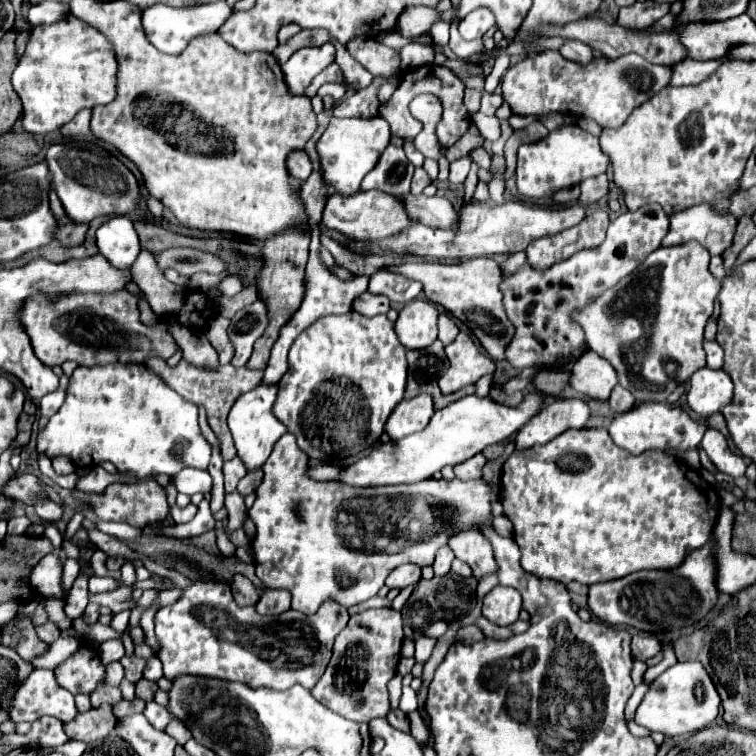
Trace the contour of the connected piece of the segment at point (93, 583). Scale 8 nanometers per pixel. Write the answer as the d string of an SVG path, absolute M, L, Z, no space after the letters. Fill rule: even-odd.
M96 575L90 579L90 593L104 593L104 591L110 591L114 587L118 587L118 585L112 579L102 579Z

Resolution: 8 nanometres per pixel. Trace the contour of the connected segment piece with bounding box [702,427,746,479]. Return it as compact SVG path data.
M710 427L710 429L704 433L702 449L708 453L710 461L716 465L716 469L718 469L720 473L730 475L732 479L744 475L744 471L746 471L744 459L738 457L738 455L734 455L734 453L728 449L726 437L724 437L720 431L716 431L716 429Z

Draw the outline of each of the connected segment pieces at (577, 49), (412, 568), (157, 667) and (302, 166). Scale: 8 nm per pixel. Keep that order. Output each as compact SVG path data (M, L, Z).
M566 41L560 49L558 49L558 53L562 55L562 57L566 57L566 59L570 59L570 61L576 61L576 63L580 63L580 65L588 65L590 61L592 61L592 49L586 45L586 43L582 43L582 41Z
M406 563L406 565L400 565L396 571L392 571L386 579L386 587L390 589L404 589L408 585L414 585L420 581L420 567L418 565L412 565L412 563Z
M150 657L146 661L146 667L144 667L144 677L146 679L152 679L152 681L158 681L162 677L162 663L158 657Z
M304 151L290 153L286 165L288 165L288 171L292 173L292 177L302 179L302 181L306 181L308 175L312 173L312 163L310 163L310 159L308 159L308 155Z

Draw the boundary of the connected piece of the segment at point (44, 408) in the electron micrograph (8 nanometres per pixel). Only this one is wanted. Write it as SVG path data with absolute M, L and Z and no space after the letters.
M62 375L60 377L60 389L56 389L54 393L50 393L48 397L44 397L40 401L40 413L46 415L46 417L52 417L64 403L64 397L66 397L66 387L68 387L68 377Z

